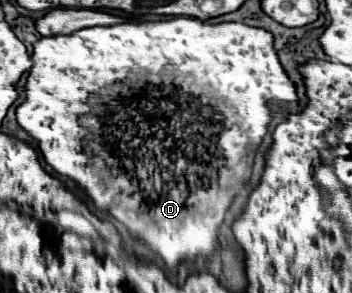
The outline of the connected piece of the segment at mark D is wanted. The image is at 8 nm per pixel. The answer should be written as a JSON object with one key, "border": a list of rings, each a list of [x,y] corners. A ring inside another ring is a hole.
{"border":[[[176,16],[176,18],[168,18],[168,20],[160,20],[160,22],[142,22],[142,24],[132,24],[132,22],[124,22],[124,24],[114,24],[114,26],[94,26],[94,28],[84,28],[84,30],[78,30],[78,32],[74,32],[74,34],[70,34],[70,36],[52,36],[52,38],[42,38],[42,40],[38,40],[38,42],[36,42],[36,44],[34,44],[34,54],[32,54],[32,62],[34,62],[34,64],[32,64],[32,68],[30,68],[30,74],[28,74],[28,82],[26,82],[26,100],[24,100],[24,102],[22,102],[22,104],[20,104],[20,106],[18,106],[18,110],[16,110],[16,118],[18,118],[18,124],[20,124],[20,126],[22,126],[22,128],[24,128],[24,130],[26,130],[26,132],[28,132],[28,134],[30,134],[30,136],[32,136],[32,138],[36,138],[36,140],[38,140],[38,142],[40,142],[40,150],[42,150],[42,154],[44,154],[44,158],[46,158],[46,162],[48,162],[48,164],[50,164],[50,166],[52,166],[52,168],[54,168],[54,170],[56,170],[56,172],[58,172],[58,174],[62,174],[62,176],[68,176],[68,178],[72,178],[72,180],[76,180],[76,182],[78,182],[78,184],[80,184],[80,186],[82,186],[82,188],[84,188],[84,190],[88,190],[88,186],[106,186],[106,188],[108,188],[108,186],[118,186],[118,192],[122,192],[122,186],[124,186],[124,198],[122,198],[122,194],[120,194],[120,200],[118,200],[118,198],[116,198],[116,200],[112,200],[112,202],[108,202],[108,212],[110,212],[110,214],[112,214],[112,216],[116,216],[116,220],[118,220],[118,222],[122,222],[122,224],[124,224],[124,226],[128,226],[128,230],[130,230],[130,232],[132,232],[132,234],[134,234],[134,236],[140,236],[140,238],[142,238],[142,240],[144,240],[144,242],[146,242],[146,244],[148,244],[148,246],[150,246],[150,248],[152,248],[152,250],[154,250],[154,252],[156,252],[156,254],[160,254],[160,256],[162,256],[162,258],[164,258],[164,260],[166,260],[166,264],[168,264],[168,268],[170,268],[170,270],[176,270],[176,266],[178,266],[178,262],[180,262],[180,260],[182,260],[182,258],[194,258],[194,256],[198,256],[198,254],[200,254],[200,256],[210,256],[210,254],[212,254],[212,252],[214,252],[214,250],[218,250],[218,248],[220,248],[220,246],[218,246],[218,236],[216,236],[216,230],[218,230],[218,228],[216,228],[216,224],[220,224],[220,222],[222,222],[222,218],[224,218],[224,214],[226,214],[226,210],[228,210],[228,206],[230,206],[230,202],[232,202],[232,196],[234,196],[234,194],[238,194],[238,192],[240,192],[240,188],[242,188],[242,187],[243,187],[243,186],[244,186],[244,185],[245,185],[245,183],[246,183],[246,180],[248,180],[248,178],[250,178],[250,170],[252,170],[252,164],[253,164],[253,158],[254,158],[254,155],[255,155],[255,153],[256,153],[256,151],[257,151],[257,149],[258,149],[258,147],[259,147],[259,145],[260,145],[260,144],[261,144],[261,142],[262,142],[262,136],[264,136],[264,134],[266,134],[266,122],[270,122],[270,110],[268,110],[268,104],[272,104],[272,102],[296,102],[296,100],[298,100],[298,96],[296,96],[296,88],[294,88],[294,84],[292,84],[292,80],[290,80],[290,78],[288,78],[288,76],[286,76],[286,72],[284,72],[284,68],[282,68],[282,64],[280,64],[280,60],[278,60],[278,56],[276,56],[276,50],[274,50],[274,44],[272,44],[272,40],[274,40],[274,38],[272,38],[272,34],[270,34],[270,32],[268,32],[268,30],[264,30],[264,28],[254,28],[254,26],[246,26],[246,24],[240,24],[240,22],[220,22],[220,24],[210,24],[210,22],[202,22],[202,20],[196,20],[196,18],[184,18],[184,16]],[[106,88],[108,88],[108,92],[106,92],[106,98],[108,98],[108,104],[104,104],[104,108],[100,108],[100,94],[102,94],[102,90],[106,90]],[[82,116],[88,116],[88,120],[84,120],[84,126],[82,126],[82,124],[80,124],[80,118],[82,118]],[[108,158],[110,158],[110,160],[116,160],[116,166],[118,166],[118,168],[108,168],[108,166],[112,166],[112,164],[108,164],[108,162],[110,162],[110,160],[108,160]]]}

